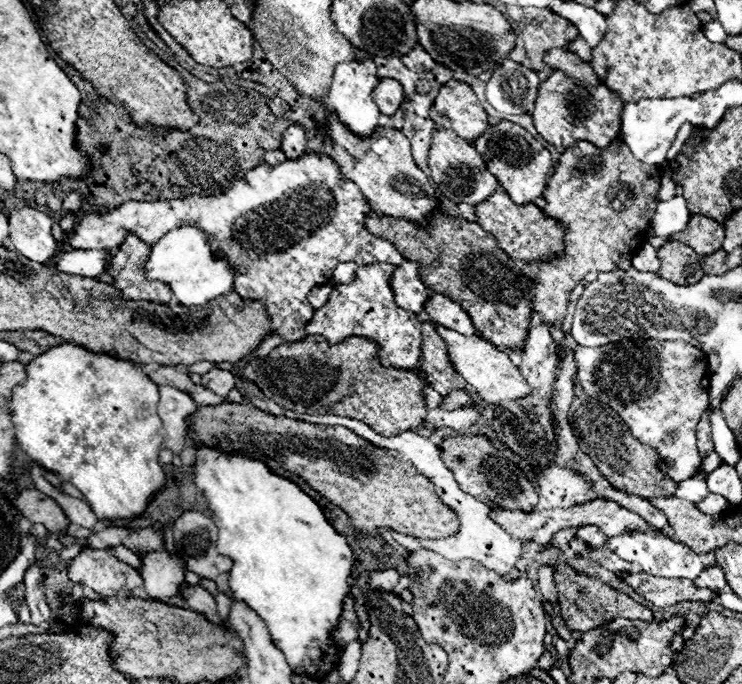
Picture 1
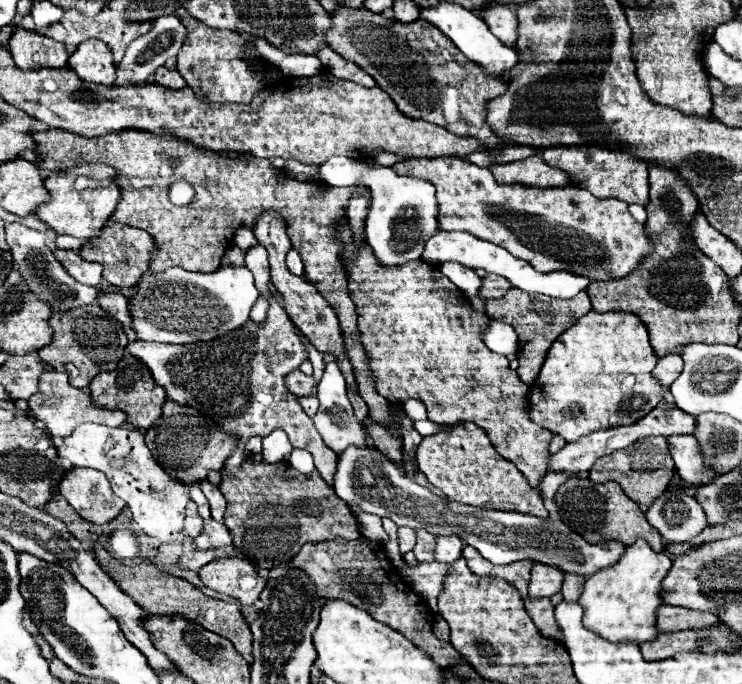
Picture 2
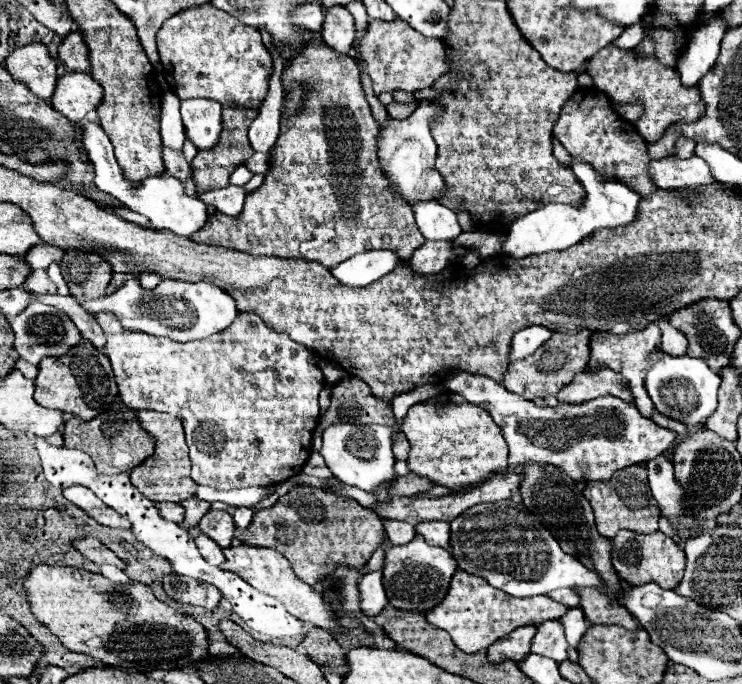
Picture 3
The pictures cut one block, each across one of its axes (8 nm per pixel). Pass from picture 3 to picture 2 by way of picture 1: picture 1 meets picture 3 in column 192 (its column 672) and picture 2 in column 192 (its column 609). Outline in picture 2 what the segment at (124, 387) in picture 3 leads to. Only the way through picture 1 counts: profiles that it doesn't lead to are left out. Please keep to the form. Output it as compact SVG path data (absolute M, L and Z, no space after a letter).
M260 244L246 252L246 268L252 270L254 282L260 294L268 294L268 316L262 328L256 324L246 324L238 332L226 336L198 342L198 344L146 344L142 340L128 346L132 356L138 356L152 372L154 380L166 388L168 400L178 404L194 406L204 414L212 416L226 432L240 436L240 444L224 464L224 474L232 474L246 460L244 444L252 436L266 436L274 428L286 430L294 448L308 450L314 456L316 470L322 478L334 486L338 456L322 444L318 430L312 420L304 414L296 396L284 388L284 374L296 370L304 360L308 360L308 350L300 342L296 328L280 306L280 302L270 296L270 272L268 272L268 252Z

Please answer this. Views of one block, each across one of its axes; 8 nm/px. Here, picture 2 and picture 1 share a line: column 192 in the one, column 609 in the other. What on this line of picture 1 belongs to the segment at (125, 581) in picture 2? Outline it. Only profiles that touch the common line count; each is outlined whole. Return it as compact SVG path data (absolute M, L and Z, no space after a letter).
M560 564L554 570L554 582L558 588L558 602L560 602L560 616L566 622L566 628L586 632L590 628L598 628L606 622L612 622L616 618L628 618L628 620L642 620L642 622L652 622L654 614L650 608L634 602L630 596L624 592L618 592L610 588L608 584L588 578L584 574L576 574L570 566Z

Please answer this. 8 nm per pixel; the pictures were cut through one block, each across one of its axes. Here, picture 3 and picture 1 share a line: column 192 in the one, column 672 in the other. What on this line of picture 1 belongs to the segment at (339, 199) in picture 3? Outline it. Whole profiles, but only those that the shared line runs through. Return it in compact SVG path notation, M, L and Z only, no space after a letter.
M692 214L690 224L676 236L668 236L668 240L680 240L680 242L688 244L700 256L708 256L722 248L724 228L706 216Z

